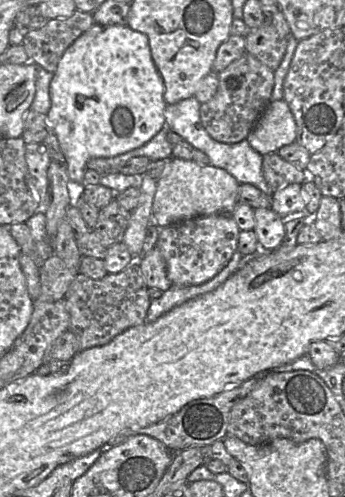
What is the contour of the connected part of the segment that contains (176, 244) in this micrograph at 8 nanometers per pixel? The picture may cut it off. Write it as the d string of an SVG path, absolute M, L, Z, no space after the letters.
M227 214L197 216L162 227L156 247L166 262L173 286L200 285L217 275L238 249L239 233L232 215Z

